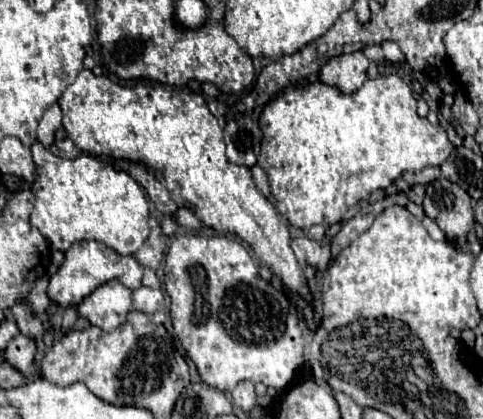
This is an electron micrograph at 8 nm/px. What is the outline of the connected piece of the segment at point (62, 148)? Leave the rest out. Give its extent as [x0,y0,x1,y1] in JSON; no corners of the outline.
[51,139,81,159]

